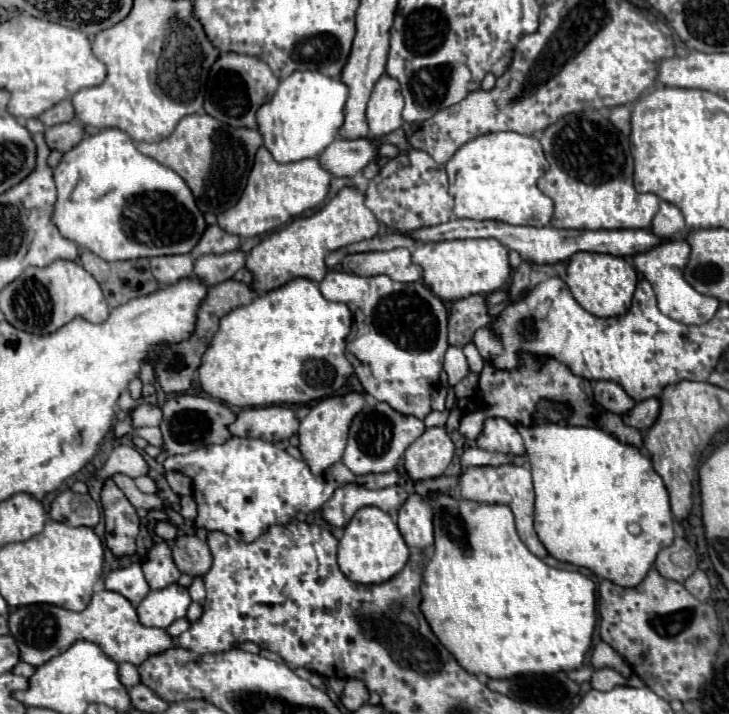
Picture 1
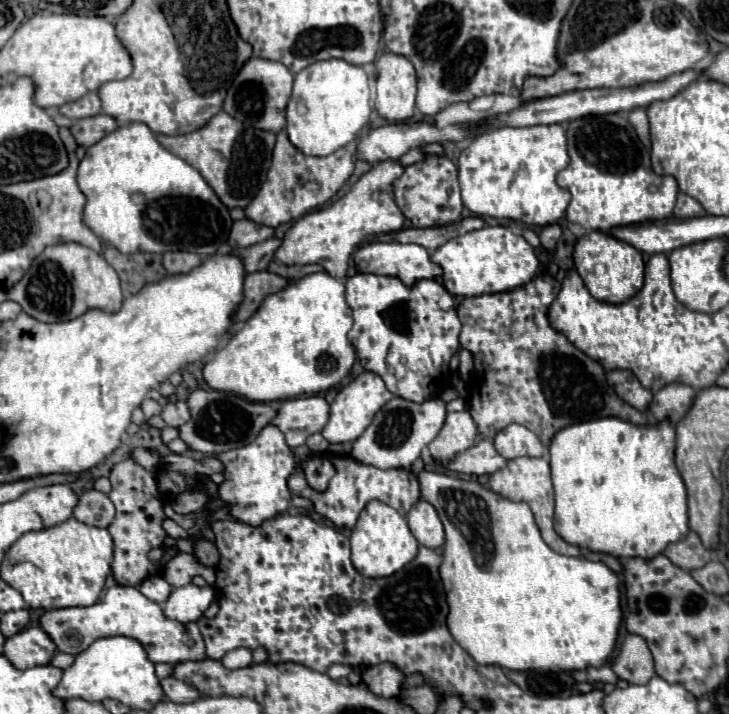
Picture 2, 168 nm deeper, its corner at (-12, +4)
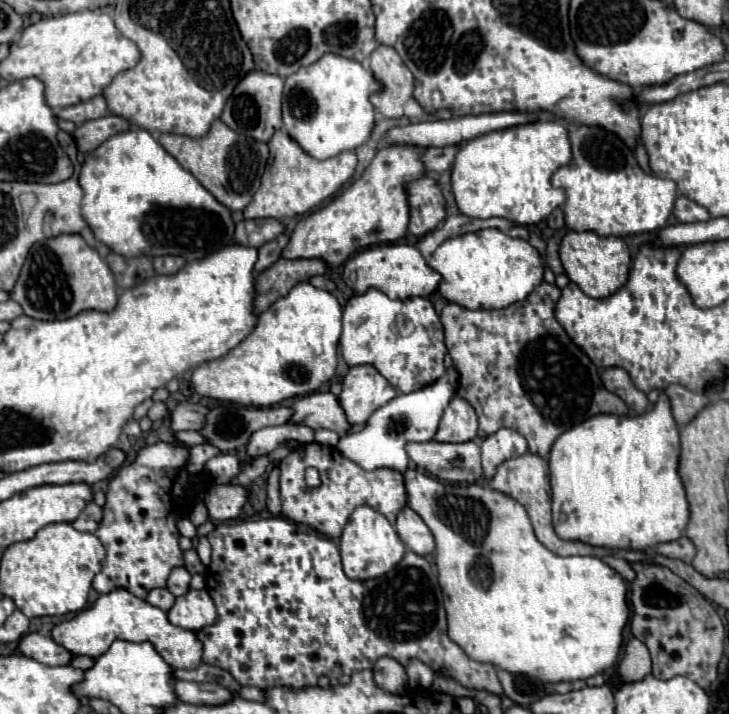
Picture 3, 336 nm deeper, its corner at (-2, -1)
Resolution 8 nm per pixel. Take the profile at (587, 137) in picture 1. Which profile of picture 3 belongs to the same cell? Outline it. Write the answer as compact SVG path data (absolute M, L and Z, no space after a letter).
M570 127L570 141L574 159L560 167L552 175L552 185L566 191L566 205L564 205L564 219L566 227L572 231L596 231L598 235L640 235L640 233L652 233L666 225L674 201L678 197L676 183L672 179L662 179L656 175L648 175L640 169L638 161L634 159L634 153L628 145L624 145L614 133L598 127Z

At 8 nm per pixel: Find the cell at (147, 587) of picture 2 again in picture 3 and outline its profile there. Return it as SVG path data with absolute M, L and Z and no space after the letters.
M154 589L154 591L150 591L150 593L148 593L146 601L148 601L150 605L154 605L154 607L162 609L162 611L168 611L168 609L174 605L176 597L174 597L168 589Z

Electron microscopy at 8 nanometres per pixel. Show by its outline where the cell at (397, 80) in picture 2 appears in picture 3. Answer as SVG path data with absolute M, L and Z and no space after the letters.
M378 45L370 55L370 69L384 85L384 91L374 95L374 107L384 117L402 117L402 107L414 91L412 71L404 65L396 49L388 45Z

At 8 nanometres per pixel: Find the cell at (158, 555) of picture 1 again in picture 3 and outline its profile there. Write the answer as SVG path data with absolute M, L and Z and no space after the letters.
M178 567L178 569L172 569L166 587L174 597L180 597L190 589L190 579L192 579L192 575L184 567Z

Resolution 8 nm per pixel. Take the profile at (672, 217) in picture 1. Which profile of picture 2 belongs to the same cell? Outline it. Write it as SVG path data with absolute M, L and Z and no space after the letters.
M678 194L676 206L674 206L674 216L676 218L696 218L696 216L706 216L706 212L698 204L698 200L694 200L692 196Z

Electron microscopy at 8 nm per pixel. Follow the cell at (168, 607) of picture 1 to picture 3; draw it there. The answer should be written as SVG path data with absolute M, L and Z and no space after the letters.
M190 589L186 595L176 599L174 607L168 611L168 619L172 625L178 625L190 631L200 631L216 623L218 611L206 589L202 591Z

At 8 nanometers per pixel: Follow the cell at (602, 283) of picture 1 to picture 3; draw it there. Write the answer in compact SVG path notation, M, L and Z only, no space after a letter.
M568 231L560 243L560 259L570 281L574 281L588 297L594 299L602 299L618 291L626 283L630 269L628 245L620 237L614 235L600 237L594 231L584 231L584 233Z

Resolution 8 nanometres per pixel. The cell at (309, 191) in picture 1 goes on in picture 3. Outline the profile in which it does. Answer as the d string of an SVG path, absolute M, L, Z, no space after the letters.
M286 129L276 131L268 145L270 161L266 165L266 173L262 175L258 193L254 193L252 203L244 209L246 219L274 217L282 221L284 217L296 217L317 208L351 180L358 163L358 157L352 151L340 153L338 157L326 161L318 161L302 151L302 147L286 133Z

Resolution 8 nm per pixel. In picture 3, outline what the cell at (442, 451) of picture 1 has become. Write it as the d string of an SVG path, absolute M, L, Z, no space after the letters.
M456 395L442 415L434 441L464 443L472 441L476 437L476 431L478 431L478 415L474 407L464 397Z

